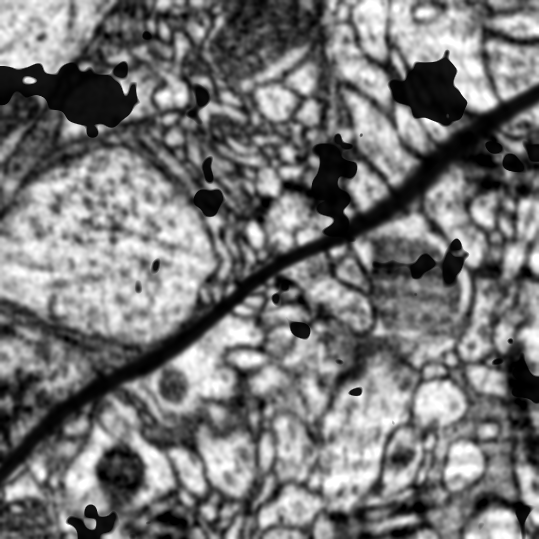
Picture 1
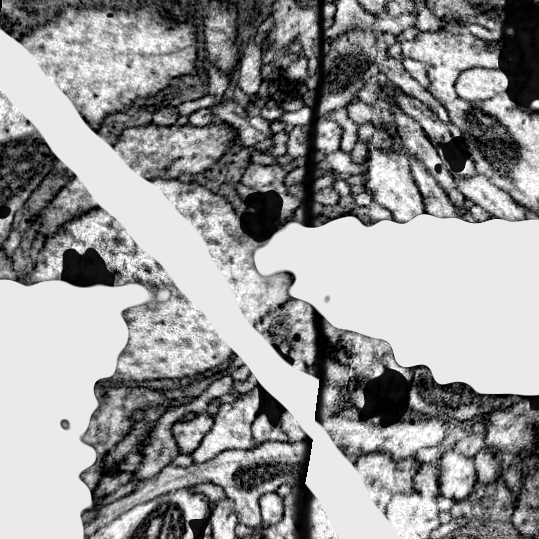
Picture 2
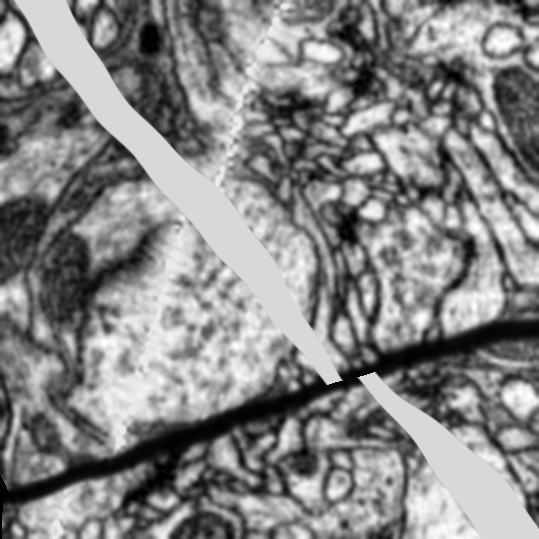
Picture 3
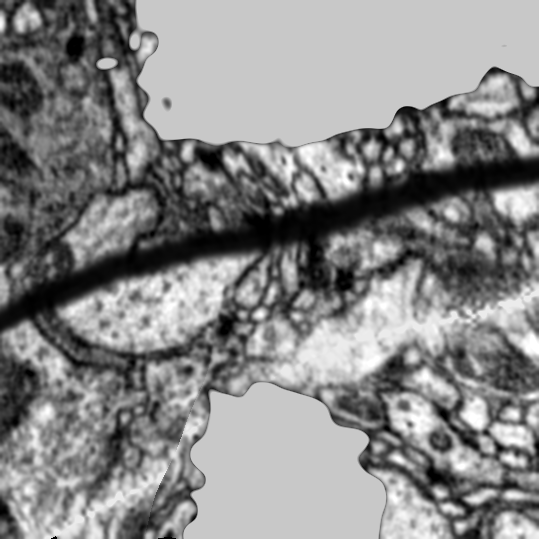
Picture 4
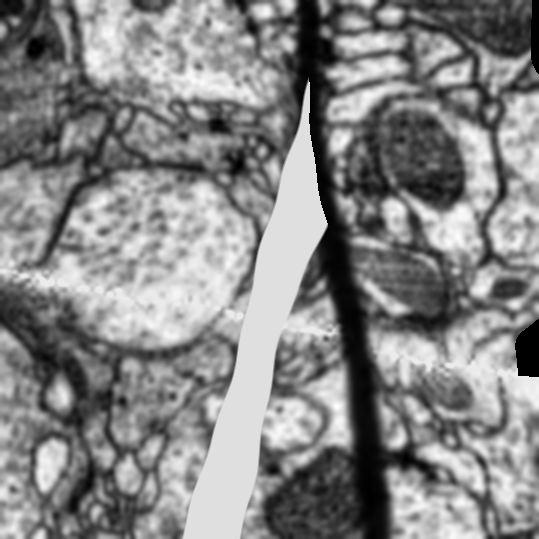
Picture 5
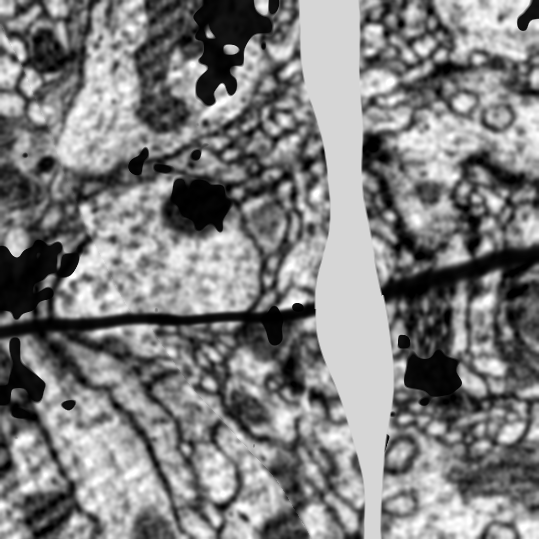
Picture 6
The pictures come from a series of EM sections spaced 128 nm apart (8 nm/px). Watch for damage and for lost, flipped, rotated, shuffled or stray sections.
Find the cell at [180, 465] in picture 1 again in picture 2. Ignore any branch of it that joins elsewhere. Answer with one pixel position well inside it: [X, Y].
[223, 521]

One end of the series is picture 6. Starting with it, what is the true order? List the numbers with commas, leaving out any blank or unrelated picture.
6, 5, 4, 3, 2, 1

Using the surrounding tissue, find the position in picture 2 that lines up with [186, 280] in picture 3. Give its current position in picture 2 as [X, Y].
[129, 271]

